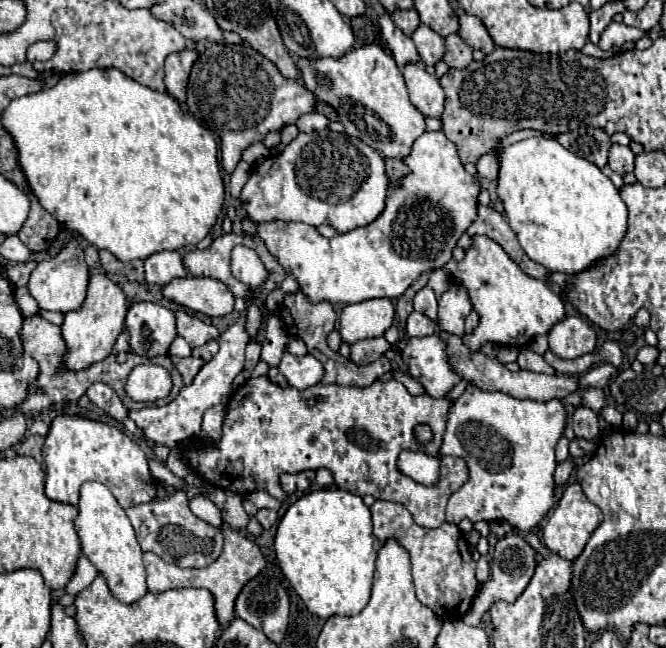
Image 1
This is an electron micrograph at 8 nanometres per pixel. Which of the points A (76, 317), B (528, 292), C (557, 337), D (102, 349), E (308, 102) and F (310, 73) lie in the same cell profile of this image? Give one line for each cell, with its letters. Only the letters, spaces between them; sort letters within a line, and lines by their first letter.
A D
B
C
E
F

